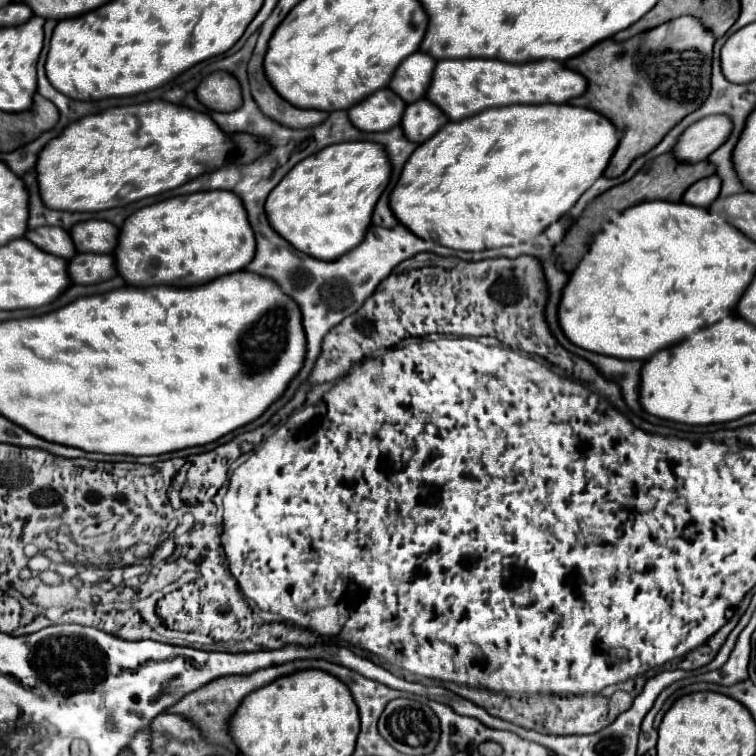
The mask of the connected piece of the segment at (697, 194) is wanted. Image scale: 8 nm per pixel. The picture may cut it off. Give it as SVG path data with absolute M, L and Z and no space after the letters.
M707 176L691 184L687 192L683 194L681 202L699 206L699 208L707 208L719 196L719 190L721 190L721 180L717 176Z

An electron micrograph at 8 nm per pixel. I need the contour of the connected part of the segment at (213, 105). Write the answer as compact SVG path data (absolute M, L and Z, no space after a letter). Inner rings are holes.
M213 72L195 90L197 100L215 112L231 112L241 106L239 82L227 72Z

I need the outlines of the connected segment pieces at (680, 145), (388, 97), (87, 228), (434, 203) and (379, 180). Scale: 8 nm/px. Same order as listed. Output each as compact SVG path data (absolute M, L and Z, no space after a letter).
M727 116L701 118L683 130L675 146L671 148L671 154L679 162L689 162L689 164L707 160L707 156L727 140L731 128L733 124Z
M385 88L349 108L347 114L357 130L383 132L389 130L391 126L399 126L403 110L405 110L403 100L391 88Z
M87 220L75 224L69 234L77 252L111 254L109 250L115 248L117 228L105 220Z
M569 104L487 108L465 120L447 122L437 134L413 150L389 194L389 208L399 224L415 236L453 250L475 252L515 246L539 236L577 202L603 174L603 166L607 166L607 158L611 158L615 142L619 142L615 126L589 108Z
M343 142L331 144L317 154L307 156L299 164L295 164L285 178L271 190L265 202L265 214L271 228L291 242L303 254L309 254L317 260L337 260L347 250L353 250L363 240L367 226L371 226L371 212L381 192L389 184L391 164L383 154L383 146L375 146L373 142Z

